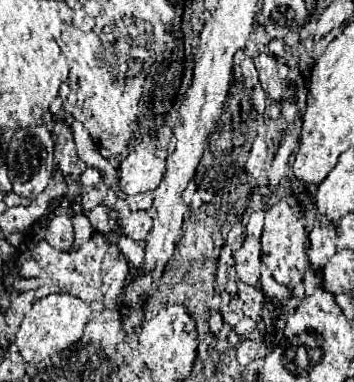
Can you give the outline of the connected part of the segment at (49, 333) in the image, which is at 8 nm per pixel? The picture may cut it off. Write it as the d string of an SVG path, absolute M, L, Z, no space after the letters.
M54 293L32 303L30 313L24 317L20 331L16 335L16 345L20 355L28 363L40 363L44 357L62 351L66 345L80 339L80 333L88 321L90 305L70 293Z

